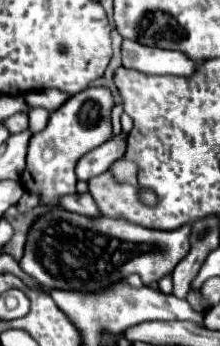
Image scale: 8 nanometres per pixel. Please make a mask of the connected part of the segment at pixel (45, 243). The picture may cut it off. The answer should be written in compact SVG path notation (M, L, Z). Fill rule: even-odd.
M48 208L28 230L20 268L50 290L100 292L126 280L130 274L138 274L146 286L158 282L174 270L186 252L190 252L190 226L152 230L122 218L88 218L64 208Z

